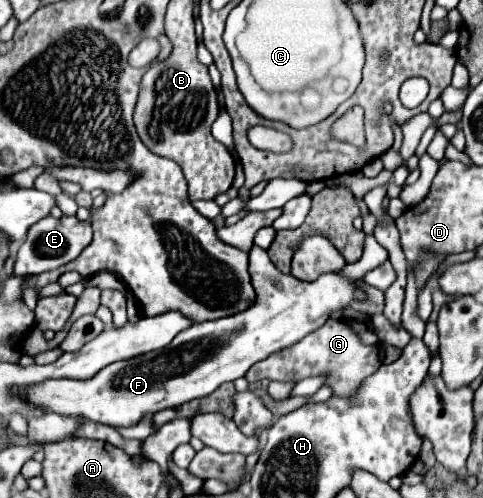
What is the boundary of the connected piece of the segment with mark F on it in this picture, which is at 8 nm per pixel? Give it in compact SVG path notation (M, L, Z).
M255 244L249 252L249 273L252 284L258 286L258 298L248 310L214 322L194 324L176 336L176 344L172 342L162 350L114 362L102 368L92 380L46 380L36 386L18 388L16 392L32 404L40 404L62 416L86 416L114 428L134 426L146 414L204 398L220 384L244 376L254 362L302 340L320 328L332 312L348 308L356 300L356 292L362 290L358 282L350 284L346 276L338 276L336 272L322 274L314 282L302 282L280 272L268 258L268 252Z

